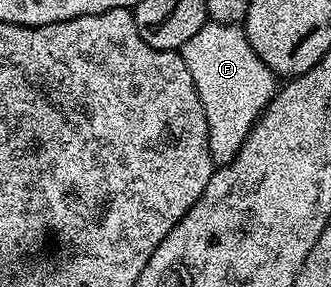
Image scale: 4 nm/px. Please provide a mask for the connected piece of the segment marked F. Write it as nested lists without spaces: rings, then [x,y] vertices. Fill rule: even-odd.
[[[206,23],[179,53],[186,62],[186,70],[190,70],[190,78],[194,78],[198,98],[204,107],[212,163],[216,166],[228,164],[238,150],[242,150],[257,118],[276,96],[278,77],[254,52],[240,24]]]

